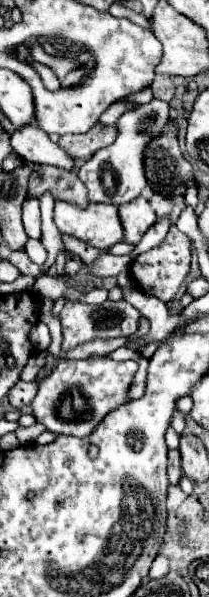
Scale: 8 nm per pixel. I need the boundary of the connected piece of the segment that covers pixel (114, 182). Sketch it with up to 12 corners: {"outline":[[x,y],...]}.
{"outline":[[159,99],[117,121],[117,141],[77,173],[91,203],[123,205],[147,185],[143,151],[169,123]]}

